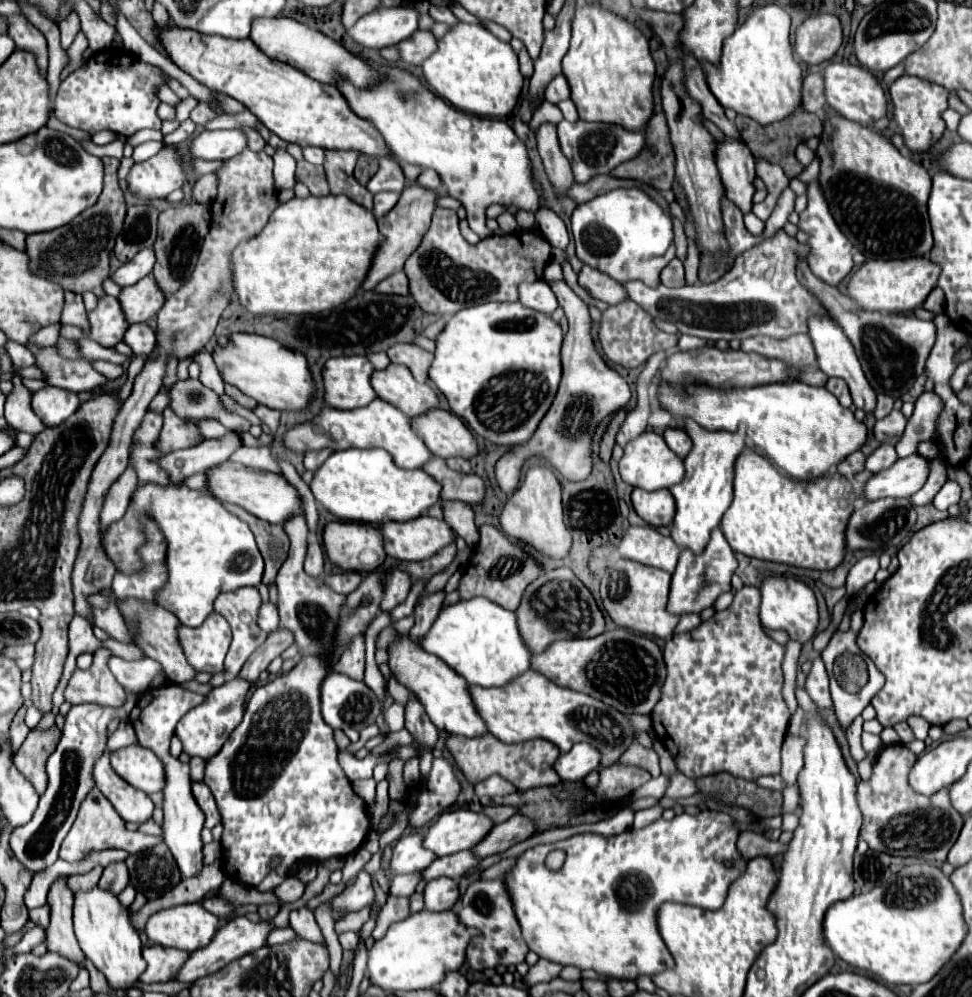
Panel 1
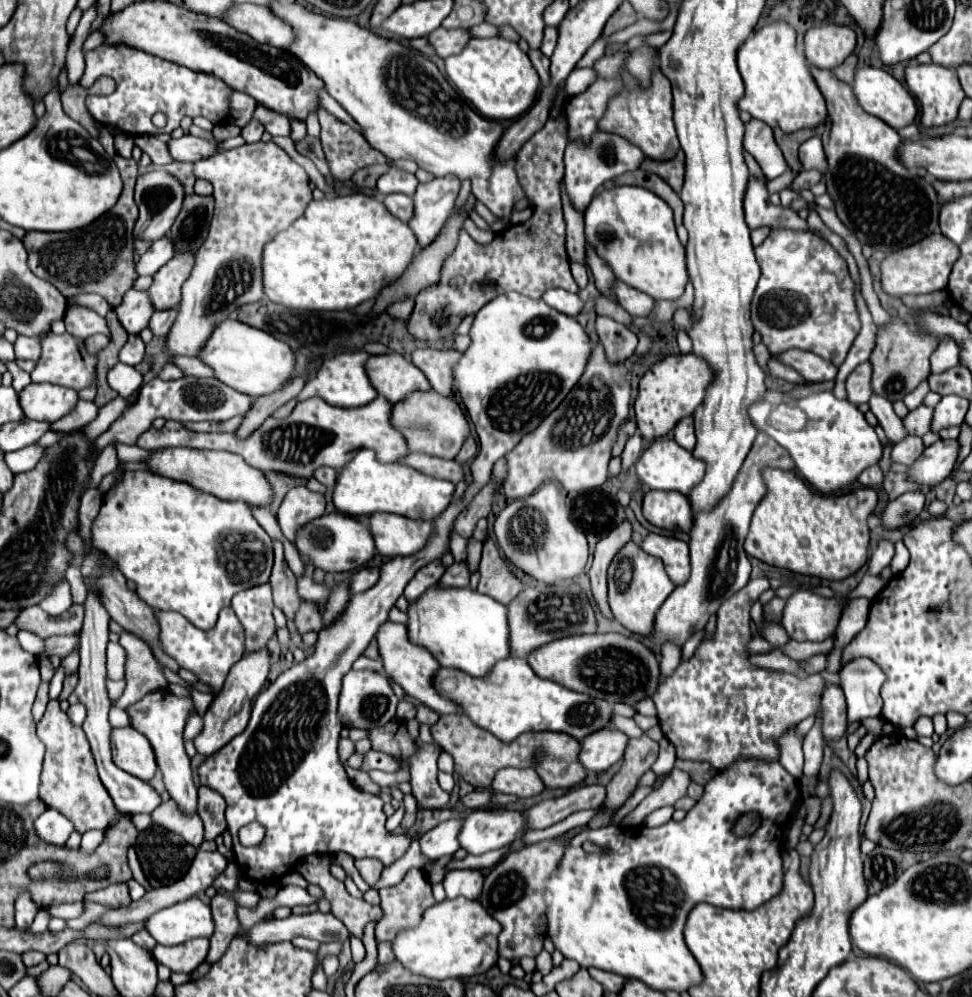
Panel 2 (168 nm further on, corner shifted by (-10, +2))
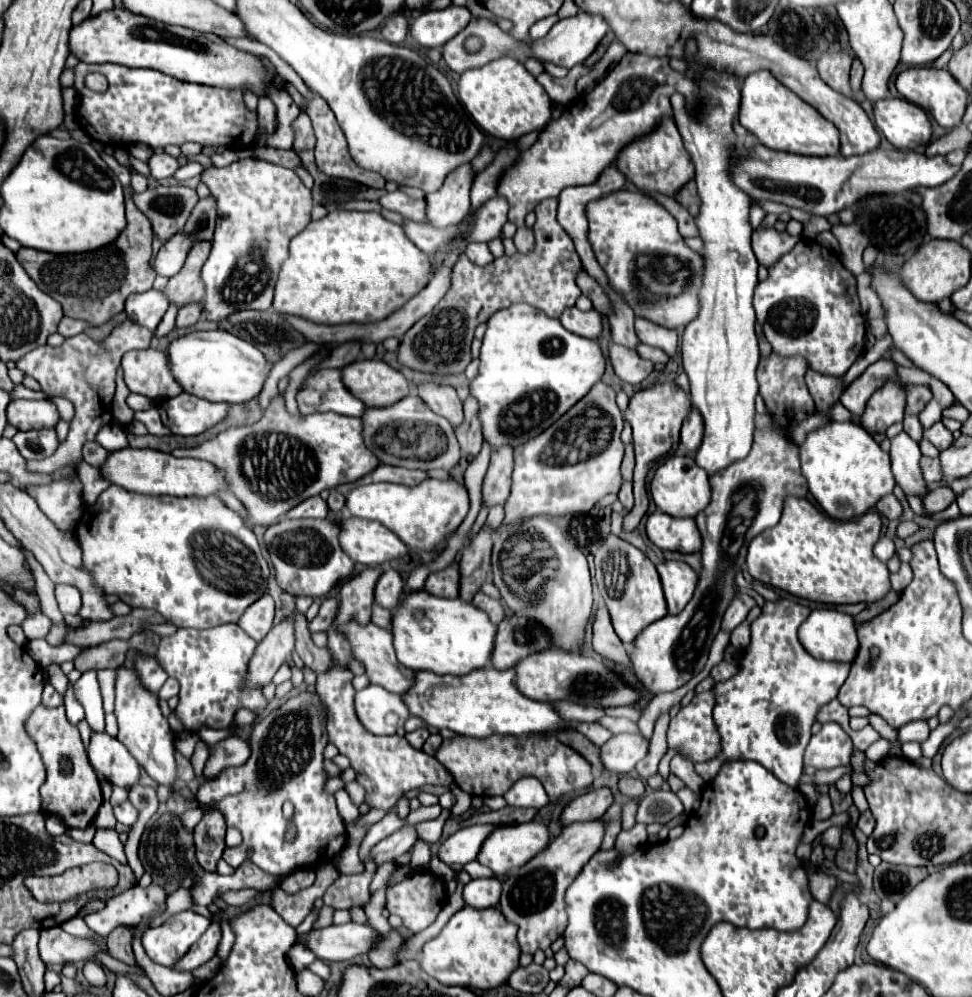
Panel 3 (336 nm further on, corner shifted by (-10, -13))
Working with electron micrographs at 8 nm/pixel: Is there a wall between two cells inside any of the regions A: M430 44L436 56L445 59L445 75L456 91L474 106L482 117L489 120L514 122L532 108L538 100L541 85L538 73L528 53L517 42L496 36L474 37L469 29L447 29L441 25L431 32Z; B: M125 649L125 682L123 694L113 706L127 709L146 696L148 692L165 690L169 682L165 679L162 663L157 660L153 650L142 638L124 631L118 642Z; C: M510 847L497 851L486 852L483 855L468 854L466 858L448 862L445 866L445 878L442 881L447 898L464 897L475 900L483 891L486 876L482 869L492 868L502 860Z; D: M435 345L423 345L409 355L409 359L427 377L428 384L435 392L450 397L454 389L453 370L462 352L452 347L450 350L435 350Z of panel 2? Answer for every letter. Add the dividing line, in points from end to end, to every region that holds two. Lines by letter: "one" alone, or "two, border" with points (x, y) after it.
A: two, border (474, 37), (458, 53), (449, 55), (445, 59)
B: one
C: two, border (481, 869), (455, 868), (447, 872)
D: one

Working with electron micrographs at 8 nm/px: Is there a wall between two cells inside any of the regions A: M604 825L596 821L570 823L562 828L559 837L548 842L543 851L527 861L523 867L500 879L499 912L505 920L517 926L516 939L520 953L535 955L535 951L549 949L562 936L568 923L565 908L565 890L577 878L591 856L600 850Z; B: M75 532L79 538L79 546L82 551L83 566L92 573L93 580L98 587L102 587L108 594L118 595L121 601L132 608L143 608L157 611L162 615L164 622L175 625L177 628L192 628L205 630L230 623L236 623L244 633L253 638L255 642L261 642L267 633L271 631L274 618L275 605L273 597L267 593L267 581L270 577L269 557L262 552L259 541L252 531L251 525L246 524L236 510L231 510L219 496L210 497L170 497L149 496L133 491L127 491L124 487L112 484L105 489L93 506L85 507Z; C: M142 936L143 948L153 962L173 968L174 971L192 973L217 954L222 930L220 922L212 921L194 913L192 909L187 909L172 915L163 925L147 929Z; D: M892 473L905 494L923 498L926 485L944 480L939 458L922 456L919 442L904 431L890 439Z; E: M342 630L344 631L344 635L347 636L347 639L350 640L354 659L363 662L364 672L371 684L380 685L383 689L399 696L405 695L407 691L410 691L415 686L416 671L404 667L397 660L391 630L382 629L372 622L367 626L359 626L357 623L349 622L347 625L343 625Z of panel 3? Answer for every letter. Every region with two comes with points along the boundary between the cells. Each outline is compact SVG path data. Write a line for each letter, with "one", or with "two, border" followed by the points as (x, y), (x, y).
A: one
B: two, border (266, 593), (255, 600), (238, 617), (237, 623)
C: two, border (213, 921), (193, 944), (173, 967)
D: two, border (922, 456), (919, 459), (919, 467), (926, 484)
E: one

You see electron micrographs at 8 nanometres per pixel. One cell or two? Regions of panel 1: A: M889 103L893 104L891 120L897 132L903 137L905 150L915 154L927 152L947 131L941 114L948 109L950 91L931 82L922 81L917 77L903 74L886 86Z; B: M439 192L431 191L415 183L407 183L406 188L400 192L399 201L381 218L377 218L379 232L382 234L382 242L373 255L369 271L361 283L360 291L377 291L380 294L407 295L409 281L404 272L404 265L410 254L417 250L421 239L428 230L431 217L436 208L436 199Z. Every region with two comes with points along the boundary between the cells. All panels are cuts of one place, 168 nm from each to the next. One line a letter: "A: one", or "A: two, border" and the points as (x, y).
A: one
B: two, border (403, 269), (394, 271), (385, 277), (375, 288)

